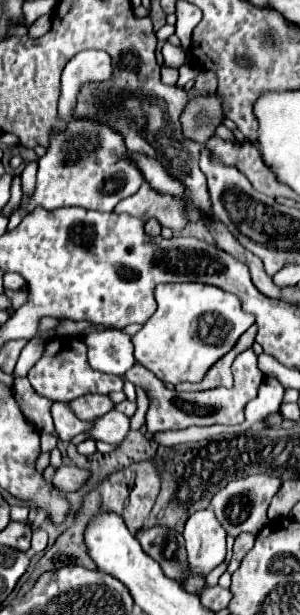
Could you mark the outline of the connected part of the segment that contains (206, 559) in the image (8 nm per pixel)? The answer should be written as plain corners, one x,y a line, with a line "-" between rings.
211,508
189,516
183,538
187,550
187,570
191,576
207,576
225,560
225,530

